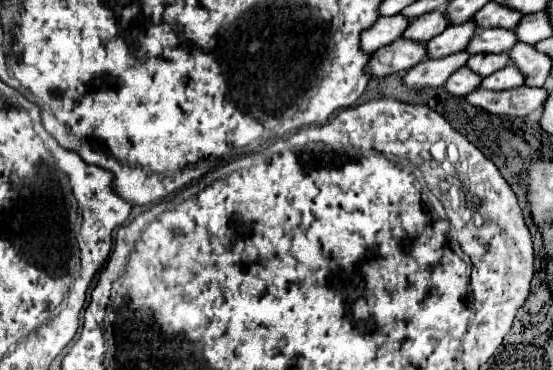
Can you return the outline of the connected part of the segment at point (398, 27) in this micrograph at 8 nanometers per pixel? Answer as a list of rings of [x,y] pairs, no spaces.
[[[390,16],[390,18],[378,18],[370,28],[366,28],[360,34],[360,48],[362,52],[376,52],[382,46],[392,44],[394,40],[398,40],[404,32],[404,28],[408,26],[408,18],[404,16]]]

